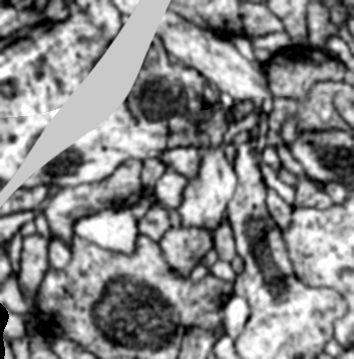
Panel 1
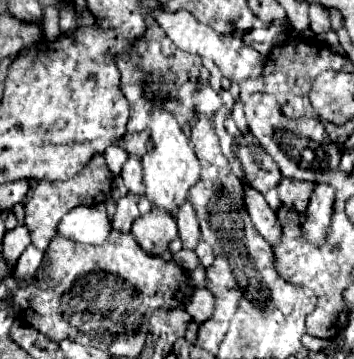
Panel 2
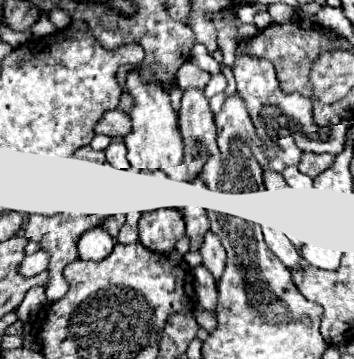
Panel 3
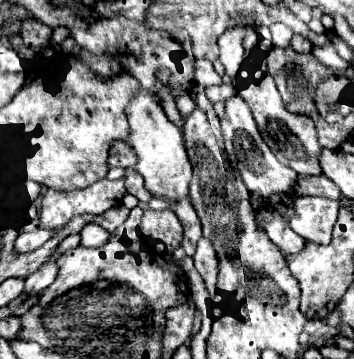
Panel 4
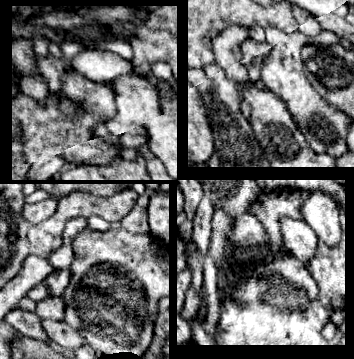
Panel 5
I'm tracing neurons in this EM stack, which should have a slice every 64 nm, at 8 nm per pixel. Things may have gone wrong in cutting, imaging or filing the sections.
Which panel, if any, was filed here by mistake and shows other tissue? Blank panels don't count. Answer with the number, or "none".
none

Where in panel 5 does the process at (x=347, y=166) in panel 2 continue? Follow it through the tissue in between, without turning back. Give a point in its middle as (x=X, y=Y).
(x=321, y=214)

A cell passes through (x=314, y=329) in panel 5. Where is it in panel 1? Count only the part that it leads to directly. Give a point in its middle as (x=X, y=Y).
(x=288, y=325)

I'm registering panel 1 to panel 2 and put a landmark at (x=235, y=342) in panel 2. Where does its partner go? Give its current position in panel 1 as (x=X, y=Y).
(x=265, y=350)

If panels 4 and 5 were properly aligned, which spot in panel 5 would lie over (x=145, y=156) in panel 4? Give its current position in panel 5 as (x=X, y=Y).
(x=167, y=140)

